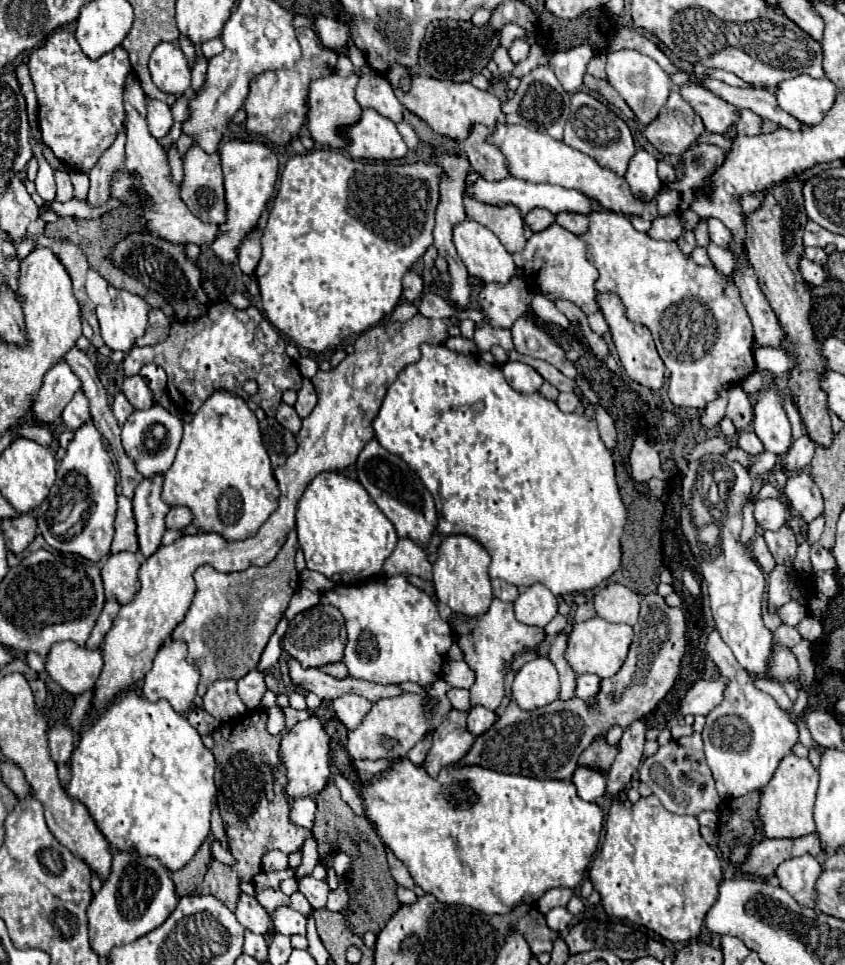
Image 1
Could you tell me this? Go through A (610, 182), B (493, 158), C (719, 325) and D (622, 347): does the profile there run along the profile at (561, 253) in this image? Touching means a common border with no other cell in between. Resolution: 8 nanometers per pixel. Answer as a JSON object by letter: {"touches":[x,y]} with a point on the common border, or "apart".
{"A":"apart","B":"apart","C":{"touches":[591,262]},"D":{"touches":[597,302]}}

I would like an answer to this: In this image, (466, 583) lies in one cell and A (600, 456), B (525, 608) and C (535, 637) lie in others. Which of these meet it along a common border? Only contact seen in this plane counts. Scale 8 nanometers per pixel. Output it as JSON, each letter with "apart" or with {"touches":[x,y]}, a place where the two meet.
{"A":{"touches":[479,544]},"B":"apart","C":{"touches":[476,616]}}

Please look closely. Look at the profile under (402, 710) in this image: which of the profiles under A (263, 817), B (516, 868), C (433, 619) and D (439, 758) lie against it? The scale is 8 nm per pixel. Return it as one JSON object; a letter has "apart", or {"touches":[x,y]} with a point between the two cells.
{"A":"apart","B":{"touches":[397,755]},"C":{"touches":[432,684]},"D":{"touches":[443,719]}}

